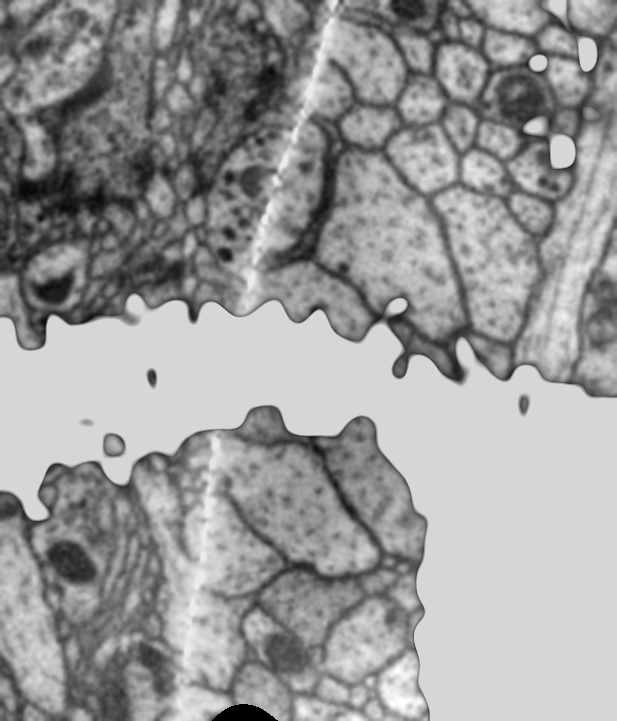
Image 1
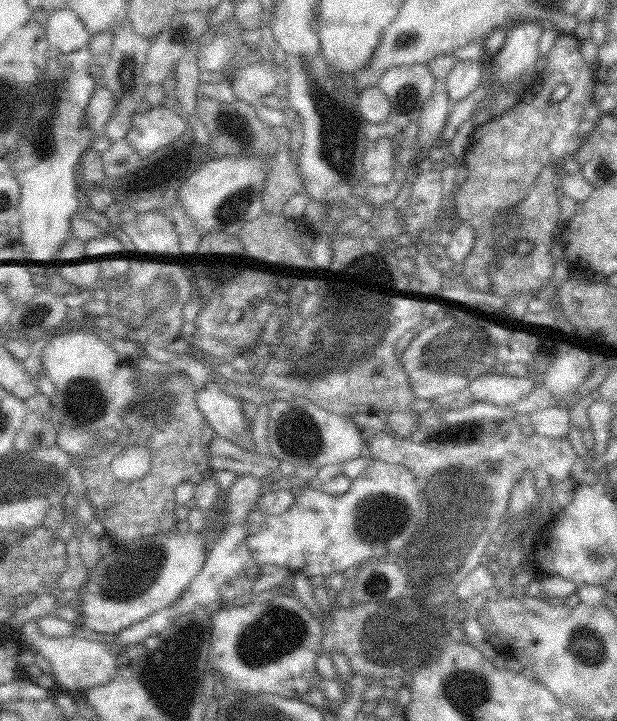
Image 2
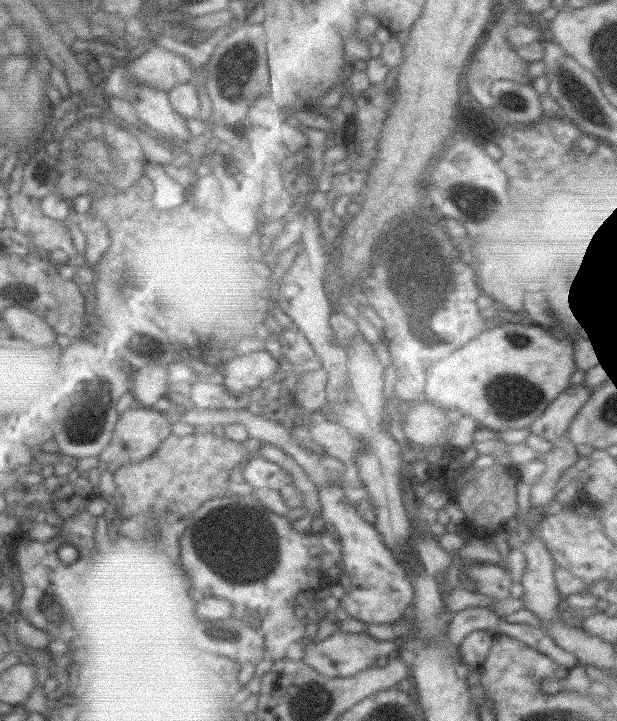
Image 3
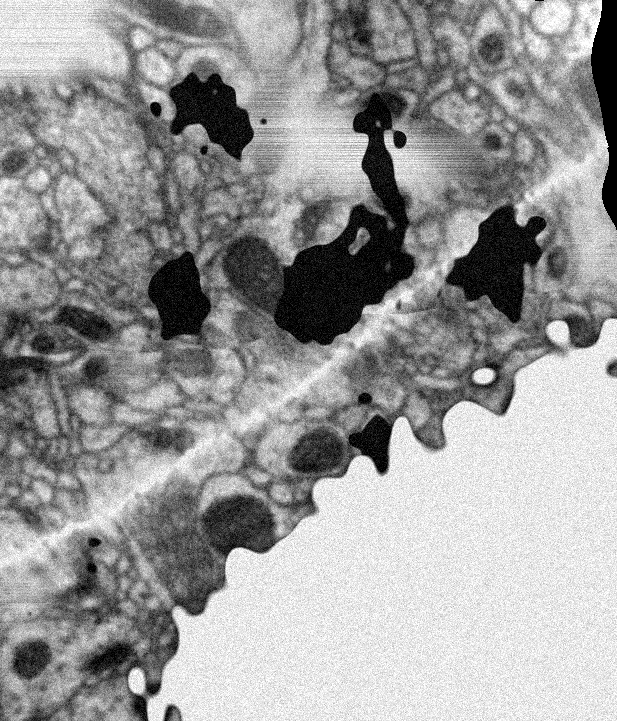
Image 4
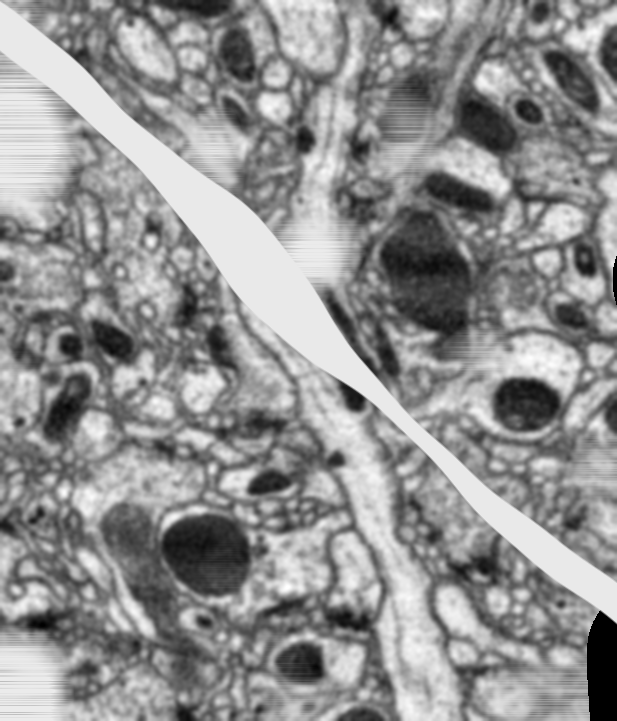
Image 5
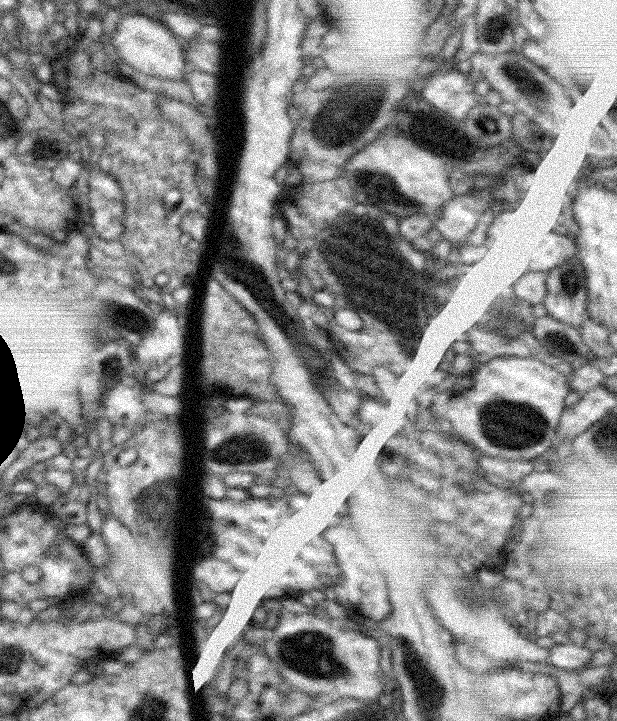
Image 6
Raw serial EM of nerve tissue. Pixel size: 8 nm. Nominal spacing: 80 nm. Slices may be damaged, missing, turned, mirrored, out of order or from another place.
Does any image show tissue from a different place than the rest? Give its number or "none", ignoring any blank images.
1

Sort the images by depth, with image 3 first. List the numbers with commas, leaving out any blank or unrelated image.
3, 5, 6, 4, 2

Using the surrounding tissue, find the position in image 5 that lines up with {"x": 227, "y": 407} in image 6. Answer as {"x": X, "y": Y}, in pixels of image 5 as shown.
{"x": 264, "y": 439}

